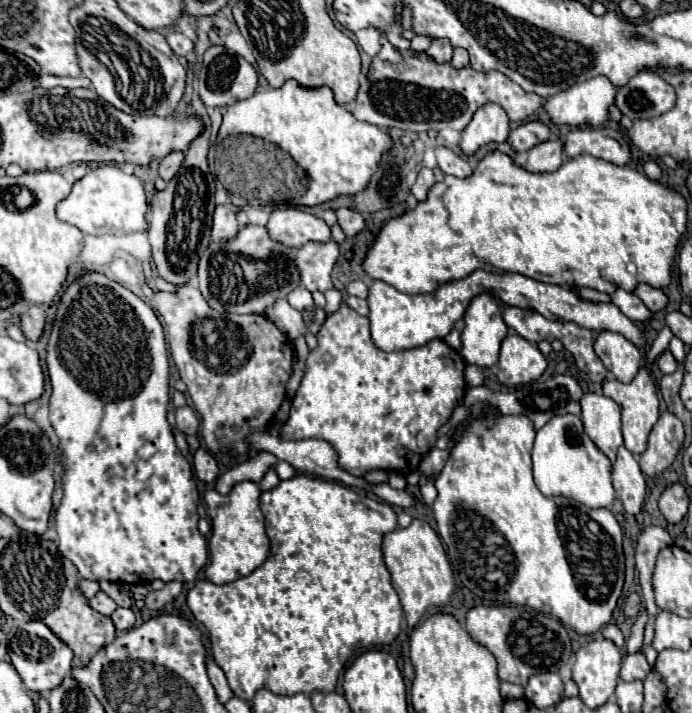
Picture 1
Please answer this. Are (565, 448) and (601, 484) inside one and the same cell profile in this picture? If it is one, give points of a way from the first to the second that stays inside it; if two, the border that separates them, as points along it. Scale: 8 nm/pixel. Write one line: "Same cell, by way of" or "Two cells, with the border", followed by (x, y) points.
Same cell, by way of (601, 482)

